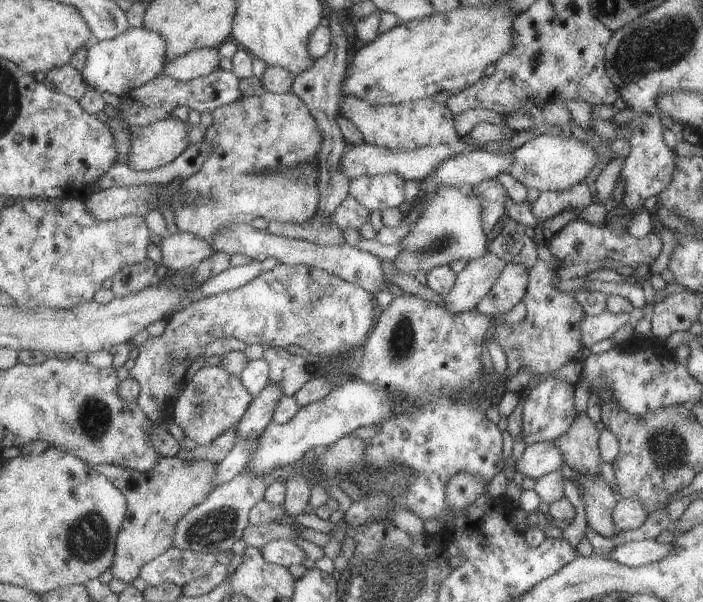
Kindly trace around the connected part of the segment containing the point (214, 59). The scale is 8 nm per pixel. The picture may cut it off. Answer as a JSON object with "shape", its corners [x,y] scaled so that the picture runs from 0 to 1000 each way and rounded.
{"shape":[[[286,78],[243,98],[229,116],[229,123],[265,135],[287,128],[312,113],[312,91],[306,78]]]}

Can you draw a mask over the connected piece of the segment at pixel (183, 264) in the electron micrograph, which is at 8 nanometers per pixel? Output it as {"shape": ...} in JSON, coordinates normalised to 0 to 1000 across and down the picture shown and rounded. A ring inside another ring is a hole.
{"shape":[[[250,384],[228,399],[229,435],[242,452],[275,445],[306,415],[297,400],[266,384]]]}

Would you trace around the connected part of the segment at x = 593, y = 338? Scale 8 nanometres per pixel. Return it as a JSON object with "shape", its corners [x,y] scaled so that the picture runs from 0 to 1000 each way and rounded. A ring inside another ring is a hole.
{"shape":[[[863,513],[846,525],[834,523],[826,535],[826,570],[836,580],[846,568],[868,560],[895,528],[892,520],[872,520]]]}

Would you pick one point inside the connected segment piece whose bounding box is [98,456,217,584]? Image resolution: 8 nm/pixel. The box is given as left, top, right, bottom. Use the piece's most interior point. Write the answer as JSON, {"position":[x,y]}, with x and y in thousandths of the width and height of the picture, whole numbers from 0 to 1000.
{"position":[223,829]}

